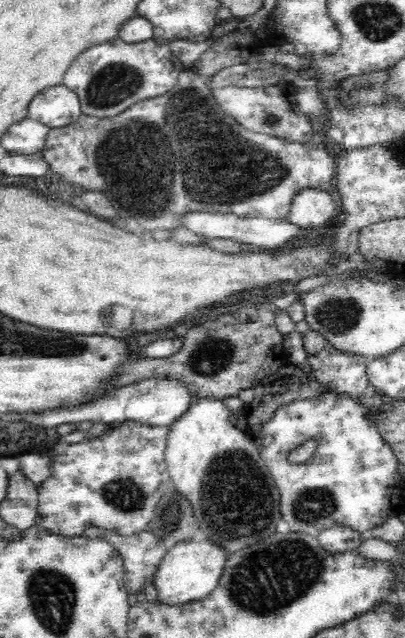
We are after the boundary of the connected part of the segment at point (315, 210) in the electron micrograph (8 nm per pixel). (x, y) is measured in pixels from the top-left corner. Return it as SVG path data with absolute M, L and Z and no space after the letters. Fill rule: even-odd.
M319 190L303 191L295 196L287 220L304 229L323 230L336 225L334 200Z

